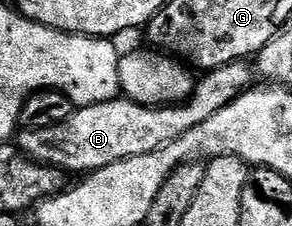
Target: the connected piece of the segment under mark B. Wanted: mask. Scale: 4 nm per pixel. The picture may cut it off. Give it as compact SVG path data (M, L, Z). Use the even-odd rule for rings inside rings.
M236 62L210 69L206 74L198 77L194 92L187 100L182 103L172 103L170 106L147 107L131 99L120 98L93 106L75 108L71 117L64 124L48 128L22 129L17 136L17 147L24 156L31 157L39 164L51 164L55 168L62 168L67 174L71 174L71 172L90 174L118 160L133 158L137 154L149 154L153 150L181 138L181 134L201 126L201 122L205 122L205 118L213 118L213 114L217 114L217 110L221 110L229 102L236 100L243 92L248 91L253 84L251 81L253 68L252 65L251 68L249 65L250 63L247 62Z

